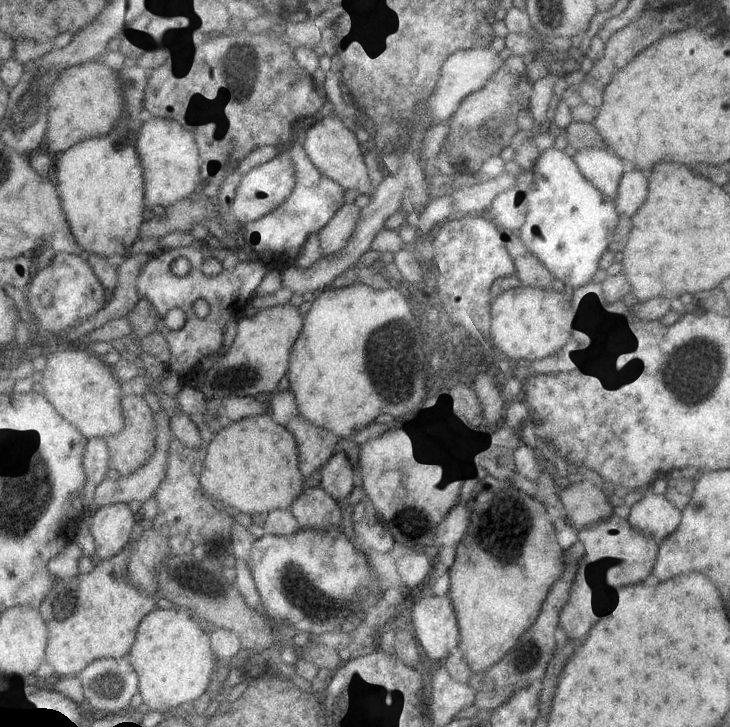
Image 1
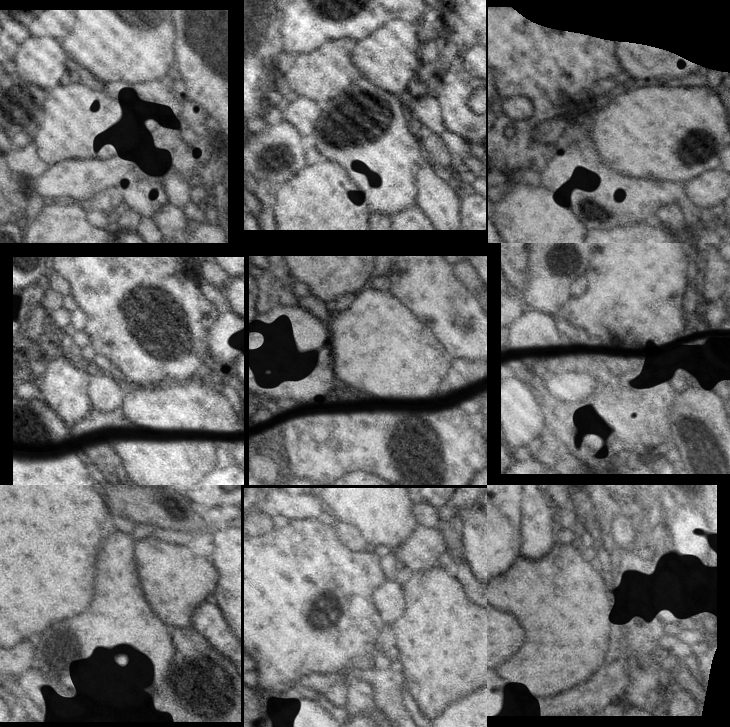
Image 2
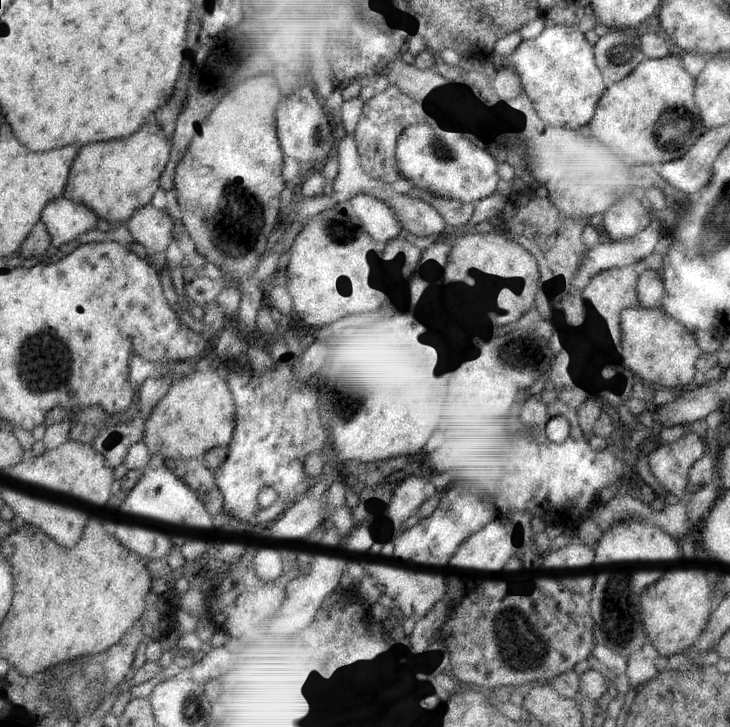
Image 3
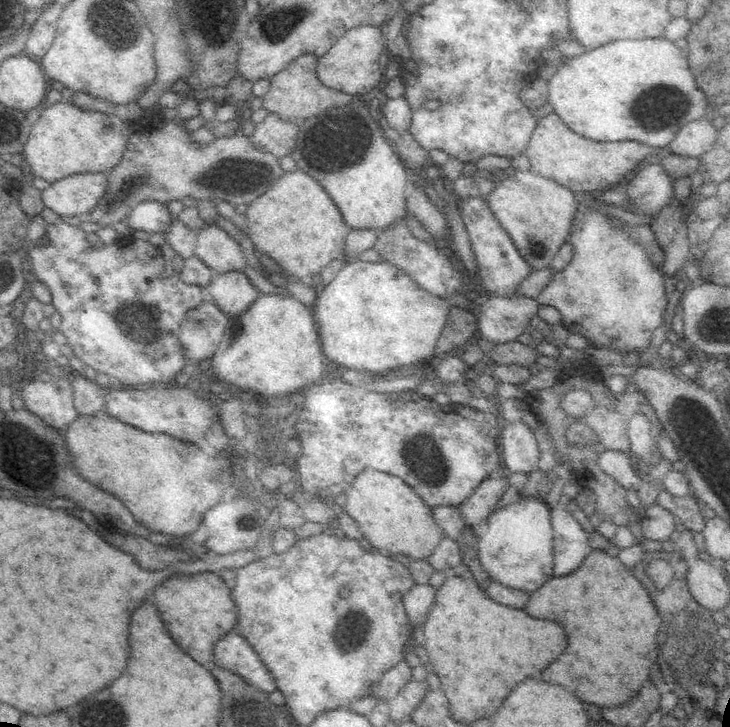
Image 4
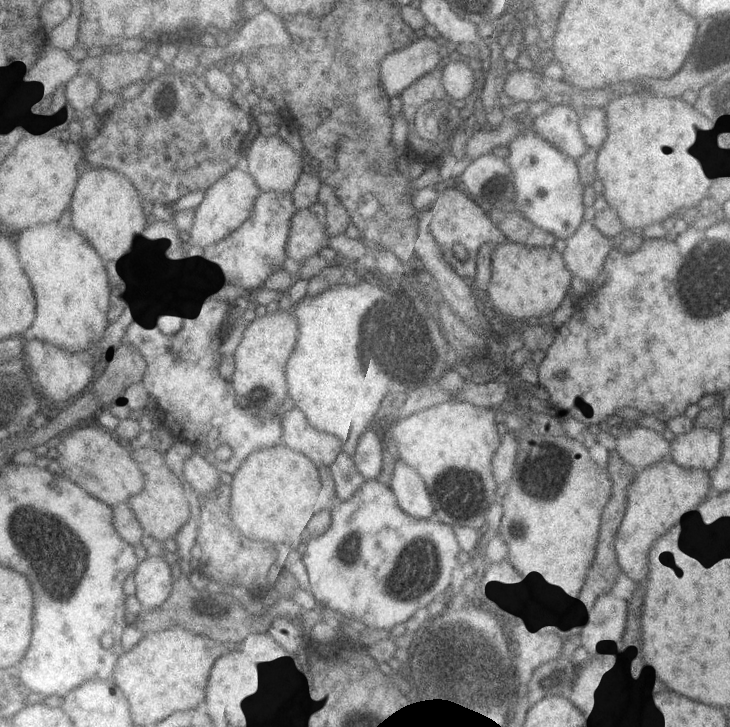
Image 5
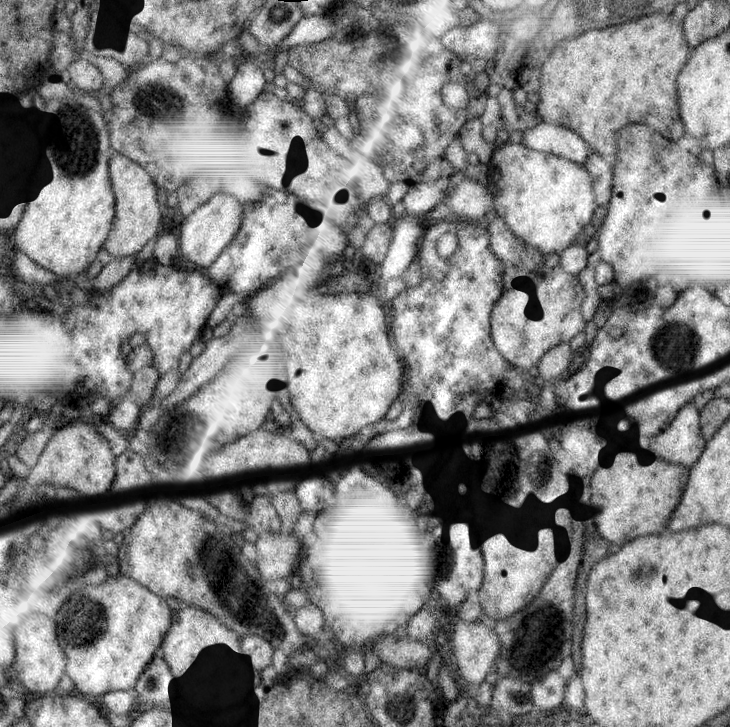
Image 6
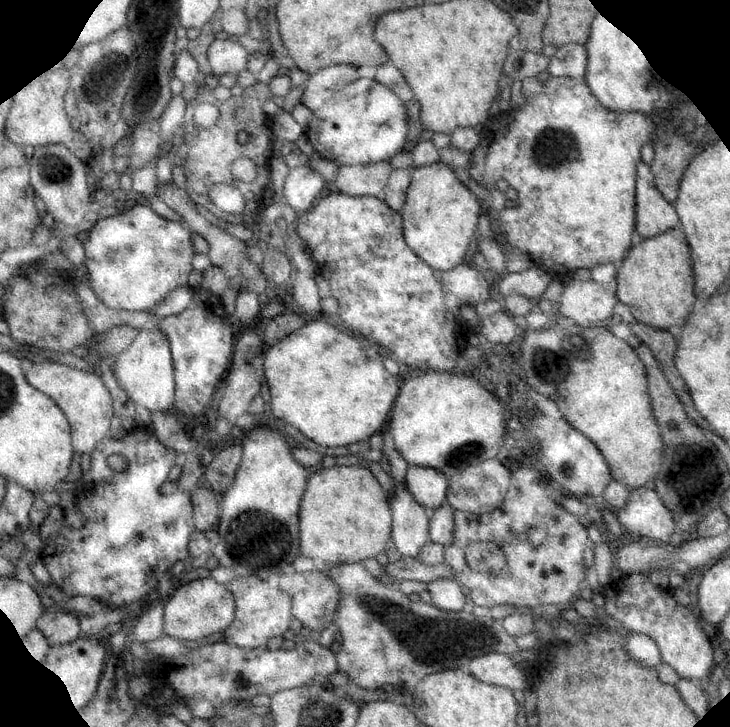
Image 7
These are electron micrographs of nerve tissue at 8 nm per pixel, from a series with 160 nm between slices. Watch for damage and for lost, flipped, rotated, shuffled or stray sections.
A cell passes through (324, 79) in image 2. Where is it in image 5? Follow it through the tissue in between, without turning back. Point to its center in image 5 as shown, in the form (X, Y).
(162, 509)

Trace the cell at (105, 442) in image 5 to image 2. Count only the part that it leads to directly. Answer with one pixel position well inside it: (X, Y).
(388, 56)

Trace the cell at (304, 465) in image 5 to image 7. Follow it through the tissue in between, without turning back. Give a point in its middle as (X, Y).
(345, 517)

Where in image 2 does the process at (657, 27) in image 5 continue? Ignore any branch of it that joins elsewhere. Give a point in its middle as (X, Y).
(566, 612)

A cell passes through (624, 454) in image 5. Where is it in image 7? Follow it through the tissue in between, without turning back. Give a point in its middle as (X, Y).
(586, 304)

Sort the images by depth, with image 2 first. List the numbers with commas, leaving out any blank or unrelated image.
2, 4, 7, 6, 3, 1, 5

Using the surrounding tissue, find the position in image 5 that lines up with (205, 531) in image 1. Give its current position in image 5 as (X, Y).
(241, 566)

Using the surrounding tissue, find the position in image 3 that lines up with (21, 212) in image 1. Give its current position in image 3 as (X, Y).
(714, 540)

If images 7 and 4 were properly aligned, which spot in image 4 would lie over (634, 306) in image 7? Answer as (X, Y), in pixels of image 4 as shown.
(186, 572)

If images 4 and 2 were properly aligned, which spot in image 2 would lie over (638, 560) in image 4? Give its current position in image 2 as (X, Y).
(601, 563)

